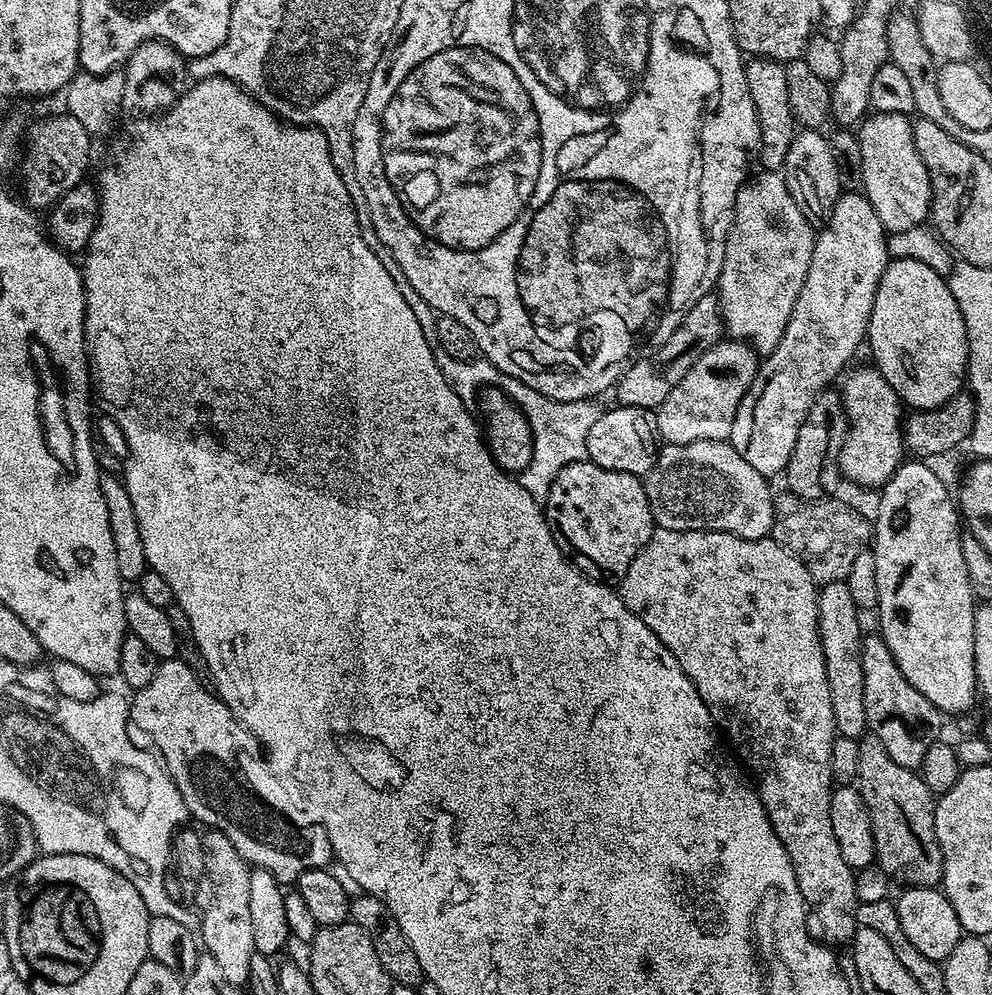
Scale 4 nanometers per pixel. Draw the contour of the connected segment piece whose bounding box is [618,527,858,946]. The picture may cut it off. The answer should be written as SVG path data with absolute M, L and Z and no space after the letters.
M657 527L655 531L653 531L652 537L650 537L642 546L642 550L638 550L638 554L634 558L634 562L630 562L630 570L626 570L626 574L618 582L618 591L625 606L630 609L635 616L642 618L642 622L646 622L646 626L650 626L652 633L660 639L660 645L662 647L666 650L670 650L670 654L674 654L674 658L678 662L678 666L682 666L682 670L689 678L691 678L692 684L698 690L698 694L702 698L702 702L706 702L706 706L710 710L712 719L716 721L717 729L719 729L727 739L729 736L729 738L736 743L736 748L740 751L741 756L739 756L739 759L743 761L746 768L746 763L748 763L749 769L747 768L747 771L751 773L754 780L754 775L756 775L757 781L755 780L755 783L758 785L760 801L766 810L766 814L770 818L774 834L778 834L778 838L782 842L782 846L786 850L786 854L794 866L794 874L798 878L798 890L802 894L805 905L807 905L810 909L811 915L814 917L815 927L816 924L820 927L820 933L818 932L819 939L829 946L837 946L836 944L844 944L840 946L851 945L852 936L855 934L858 927L856 923L856 906L858 903L856 899L856 878L854 875L854 869L850 866L846 866L846 862L842 859L842 853L838 851L838 842L834 839L834 826L830 826L830 798L832 797L832 789L834 787L832 771L830 770L830 750L832 749L832 742L836 739L838 733L836 731L836 723L834 722L834 706L830 706L830 682L826 678L826 658L822 654L822 642L820 641L820 631L818 630L818 585L816 581L812 579L810 570L806 570L806 566L802 566L802 562L798 557L796 557L796 555L794 555L793 552L786 550L779 542L771 538L747 540L746 538L738 538L734 534L726 534L725 532L679 532L678 530L666 530Z

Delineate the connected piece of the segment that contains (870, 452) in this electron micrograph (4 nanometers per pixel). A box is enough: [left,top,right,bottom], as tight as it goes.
[839,366,906,489]

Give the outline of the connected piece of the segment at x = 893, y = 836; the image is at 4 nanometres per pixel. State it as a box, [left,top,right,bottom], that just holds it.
[855,734,944,888]

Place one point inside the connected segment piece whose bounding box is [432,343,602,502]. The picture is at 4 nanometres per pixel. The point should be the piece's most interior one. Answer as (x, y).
(559, 428)

